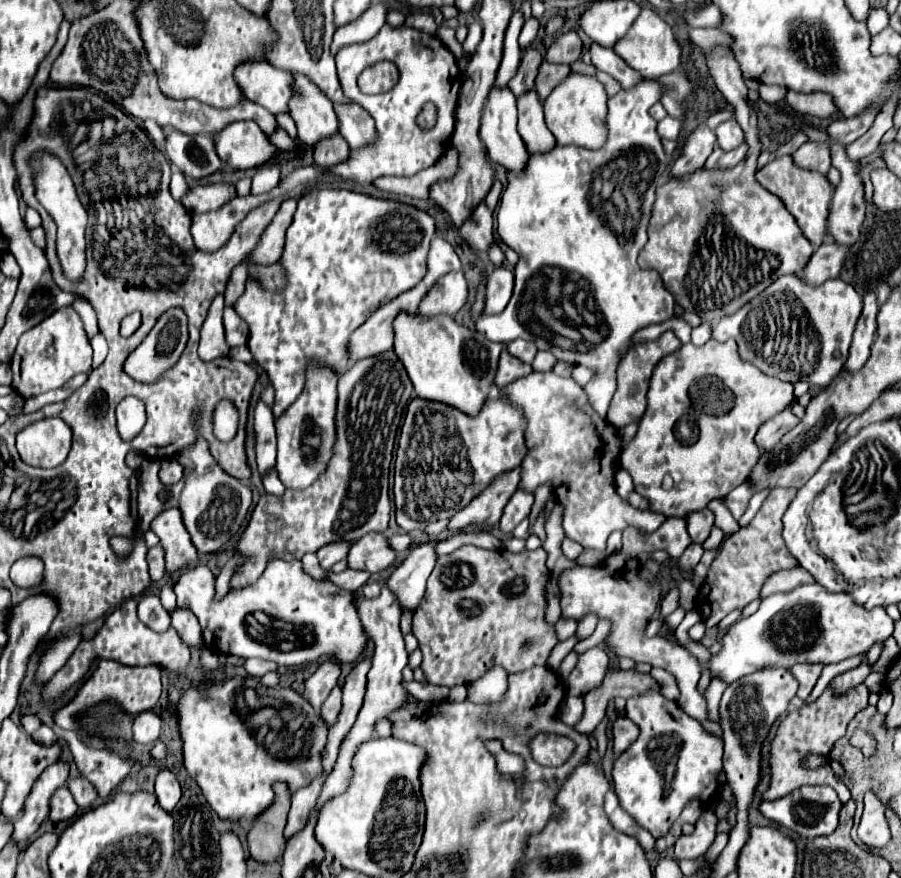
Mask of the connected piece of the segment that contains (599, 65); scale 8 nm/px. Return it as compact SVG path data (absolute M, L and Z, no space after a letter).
M592 44L590 56L592 56L592 64L596 66L596 70L608 72L612 78L616 78L622 84L622 88L632 88L638 84L638 80L642 80L642 76L638 76L638 72L634 72L634 68L630 68L610 48L602 48L600 44Z

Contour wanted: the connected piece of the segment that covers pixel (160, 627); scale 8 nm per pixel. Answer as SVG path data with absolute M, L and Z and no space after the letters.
M150 592L138 600L138 618L156 632L166 632L170 628L170 614L162 608L158 596Z

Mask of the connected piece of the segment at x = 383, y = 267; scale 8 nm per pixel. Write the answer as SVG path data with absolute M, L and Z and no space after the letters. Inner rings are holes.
M310 188L298 198L298 208L286 232L286 246L282 254L282 264L286 266L288 274L286 288L280 292L268 292L256 280L248 278L246 292L234 306L238 316L250 328L248 348L254 360L268 372L268 378L274 384L274 418L278 418L300 396L305 385L305 368L308 362L319 361L331 369L349 366L350 334L360 328L368 320L368 316L376 312L382 304L394 300L422 280L422 276L426 274L426 256L432 238L434 218L408 204L380 200L336 188ZM378 210L382 210L382 218L386 216L382 224L378 224Z

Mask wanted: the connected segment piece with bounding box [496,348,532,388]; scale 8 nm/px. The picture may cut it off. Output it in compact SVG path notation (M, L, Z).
M504 348L504 350L502 350L502 356L500 356L500 362L498 362L496 386L502 388L502 386L506 386L506 384L510 384L510 382L514 382L514 380L530 374L530 372L532 372L530 364L524 364L524 362L520 362L518 358L512 358L512 356L506 352L506 348Z

